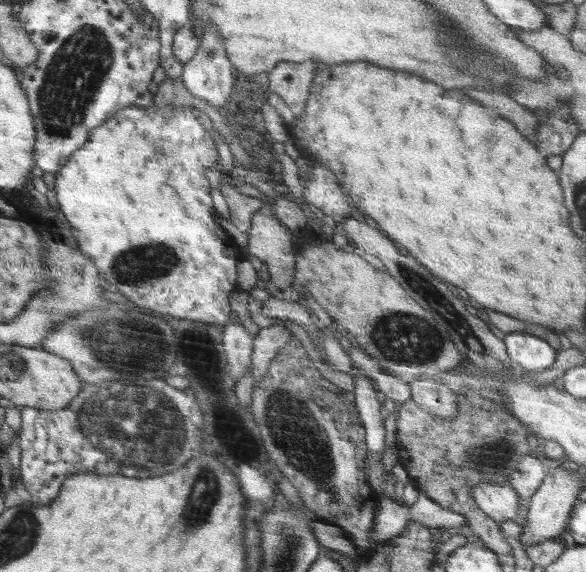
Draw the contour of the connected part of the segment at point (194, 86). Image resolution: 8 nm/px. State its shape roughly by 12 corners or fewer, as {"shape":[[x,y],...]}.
{"shape":[[207,22],[183,64],[184,85],[231,110],[236,79],[224,38]]}

